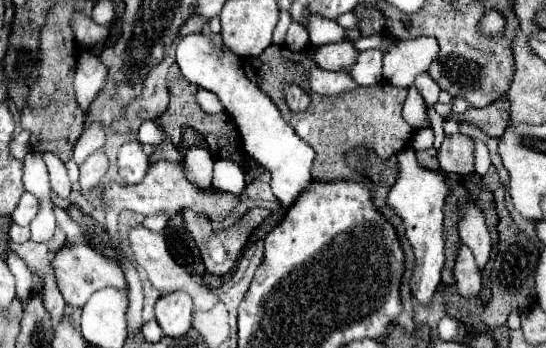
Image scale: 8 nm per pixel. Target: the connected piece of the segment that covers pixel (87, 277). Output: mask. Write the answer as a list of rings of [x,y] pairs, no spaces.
[[[74,245],[74,247],[62,247],[54,261],[52,261],[52,269],[56,275],[56,283],[58,289],[64,295],[64,301],[70,307],[84,307],[84,303],[88,303],[88,299],[100,289],[100,287],[116,287],[116,289],[128,289],[124,271],[118,267],[116,261],[106,259],[102,253],[94,251],[88,245]]]

